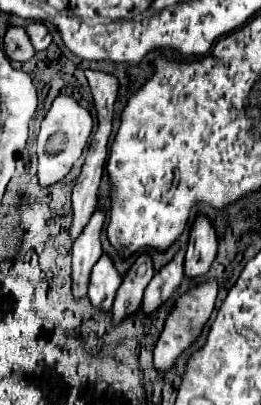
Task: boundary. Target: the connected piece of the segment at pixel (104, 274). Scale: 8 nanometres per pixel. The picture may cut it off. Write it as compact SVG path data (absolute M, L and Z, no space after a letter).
M102 253L98 263L92 267L92 275L90 275L90 283L88 283L88 297L90 297L92 305L98 309L104 309L104 311L110 311L120 283L122 283L122 277L116 271L110 255Z

